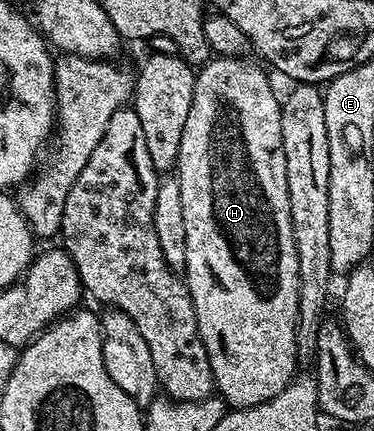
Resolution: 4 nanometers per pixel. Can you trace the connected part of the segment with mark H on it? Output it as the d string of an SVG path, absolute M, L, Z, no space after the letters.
M215 56L198 67L195 76L193 104L185 132L181 136L177 177L181 188L181 212L185 215L185 281L191 293L197 316L197 330L205 344L211 371L215 377L215 390L228 407L244 410L268 402L281 393L297 374L295 327L299 325L299 277L297 276L297 248L293 244L293 220L289 208L289 184L285 172L285 148L281 136L281 98L275 95L264 67L258 61L246 62L243 56Z

